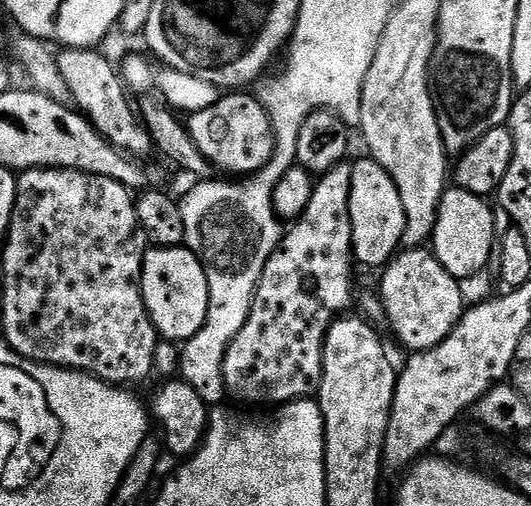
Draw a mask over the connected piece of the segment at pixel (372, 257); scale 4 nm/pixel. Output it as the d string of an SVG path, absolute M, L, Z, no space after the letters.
M371 157L352 163L350 181L350 221L352 222L352 253L357 264L364 267L383 268L392 262L401 250L406 229L406 209L398 197L398 185Z

